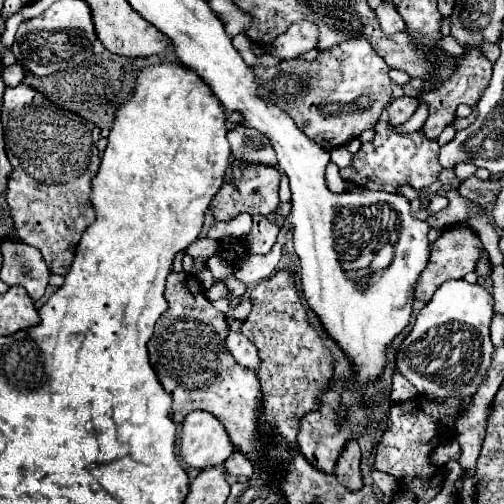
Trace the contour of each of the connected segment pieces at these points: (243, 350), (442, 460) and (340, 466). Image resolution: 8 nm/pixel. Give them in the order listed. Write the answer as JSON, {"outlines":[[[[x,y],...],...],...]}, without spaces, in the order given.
{"outlines":[[[[228,330],[228,336],[226,336],[226,348],[232,352],[232,356],[236,358],[236,362],[238,362],[240,366],[258,370],[258,354],[256,354],[256,346],[252,346],[252,342],[248,342],[248,338],[244,338],[242,332]]],[[[448,440],[434,450],[432,460],[436,466],[444,466],[450,458],[456,458],[456,456],[460,456],[460,444],[456,440]]],[[[356,440],[352,442],[346,442],[346,446],[342,448],[340,452],[340,458],[336,462],[336,468],[334,468],[334,476],[336,480],[346,486],[348,490],[356,492],[362,488],[362,476],[360,476],[360,448],[356,444]]]]}

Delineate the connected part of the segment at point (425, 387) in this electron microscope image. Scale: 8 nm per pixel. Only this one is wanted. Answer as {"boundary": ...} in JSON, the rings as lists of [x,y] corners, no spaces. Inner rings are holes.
{"boundary":[[[448,280],[432,296],[432,300],[418,312],[416,324],[410,334],[404,338],[398,350],[398,372],[404,374],[420,394],[432,400],[444,398],[472,398],[486,376],[486,370],[492,360],[492,342],[490,342],[490,322],[492,322],[494,298],[482,284],[470,284],[466,280]]]}

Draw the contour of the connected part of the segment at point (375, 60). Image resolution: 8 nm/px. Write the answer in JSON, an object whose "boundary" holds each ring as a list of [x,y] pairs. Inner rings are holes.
{"boundary":[[[364,38],[318,52],[318,58],[312,62],[294,58],[272,68],[254,66],[254,72],[260,82],[260,96],[266,102],[278,104],[312,142],[328,152],[372,128],[380,120],[382,110],[392,102],[388,64]]]}

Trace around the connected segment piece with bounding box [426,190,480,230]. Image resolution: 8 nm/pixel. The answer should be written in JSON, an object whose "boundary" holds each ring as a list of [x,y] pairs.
{"boundary":[[[450,190],[446,192],[445,195],[449,200],[448,206],[426,218],[426,222],[428,222],[430,228],[434,228],[434,230],[440,230],[445,226],[463,223],[466,221],[466,218],[468,218],[468,214],[472,214],[472,210],[478,210],[478,208],[480,208],[478,204],[464,200],[456,190]]]}

